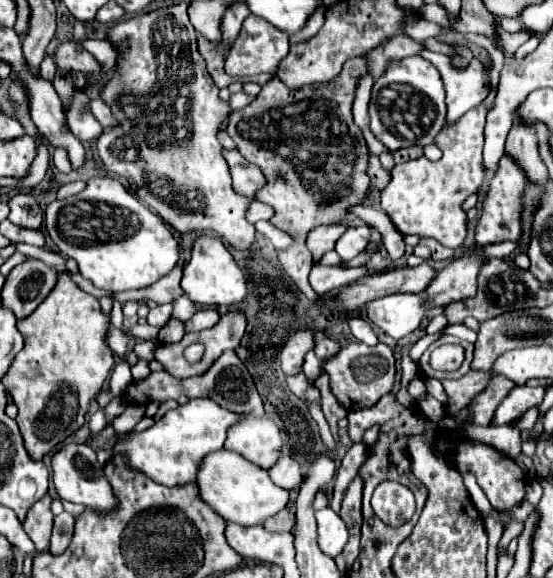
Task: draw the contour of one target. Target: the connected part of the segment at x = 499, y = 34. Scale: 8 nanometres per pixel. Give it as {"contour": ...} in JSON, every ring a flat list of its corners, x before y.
{"contour":[[498,20,498,27,496,27,496,46,504,55,514,55,516,49,524,41,528,41,528,37,530,37,530,31,526,31,526,29,520,29,518,33,506,33]]}

